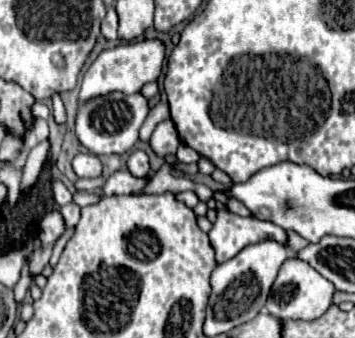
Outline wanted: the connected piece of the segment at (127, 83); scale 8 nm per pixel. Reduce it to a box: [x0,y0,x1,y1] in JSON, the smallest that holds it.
[80,38,166,102]

